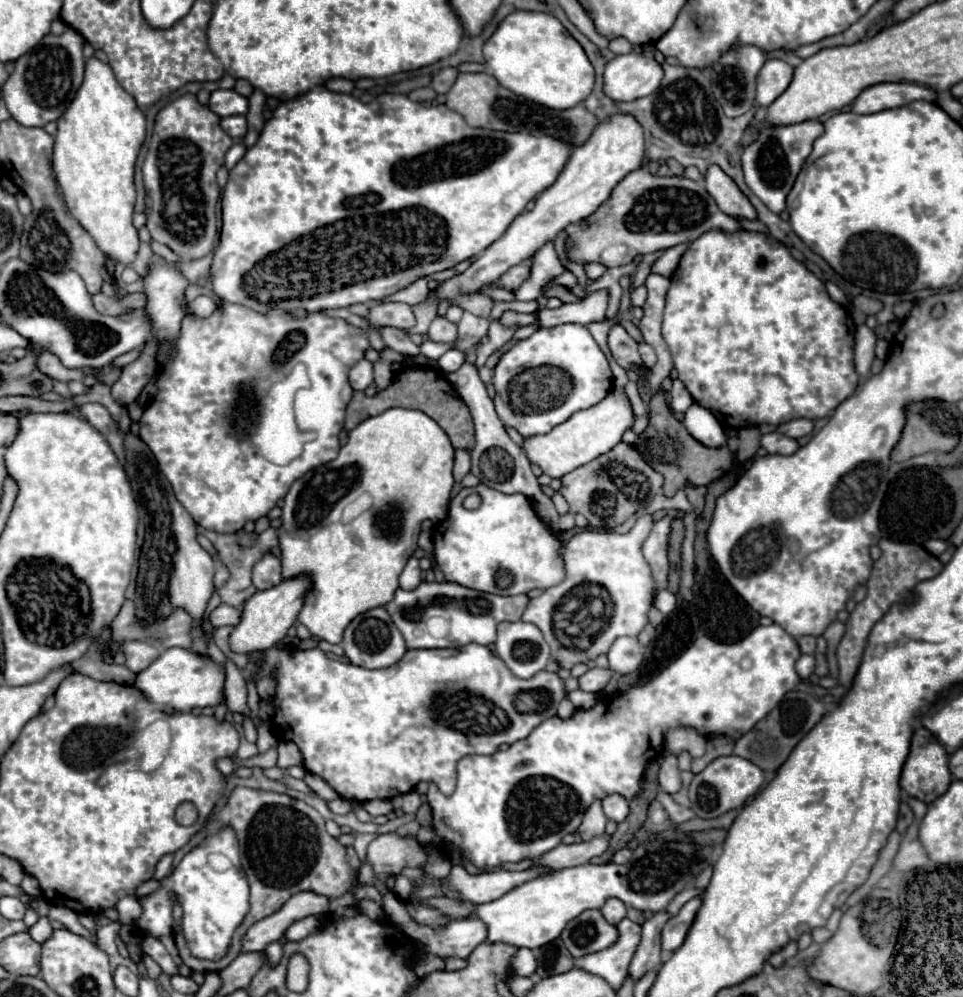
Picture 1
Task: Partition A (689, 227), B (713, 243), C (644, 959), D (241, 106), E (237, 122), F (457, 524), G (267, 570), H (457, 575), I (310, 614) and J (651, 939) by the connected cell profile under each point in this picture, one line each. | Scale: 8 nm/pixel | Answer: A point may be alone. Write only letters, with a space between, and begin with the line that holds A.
A
B
C J
D
E
F H
G
I

